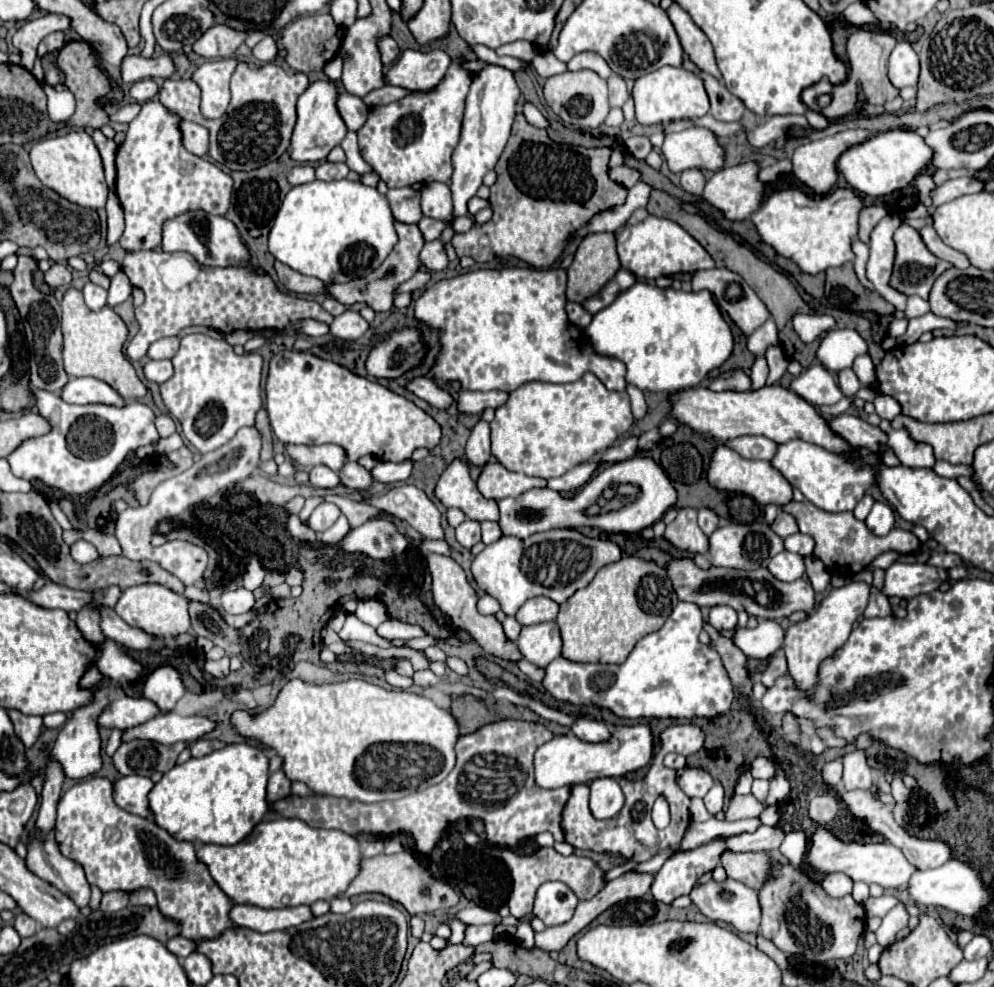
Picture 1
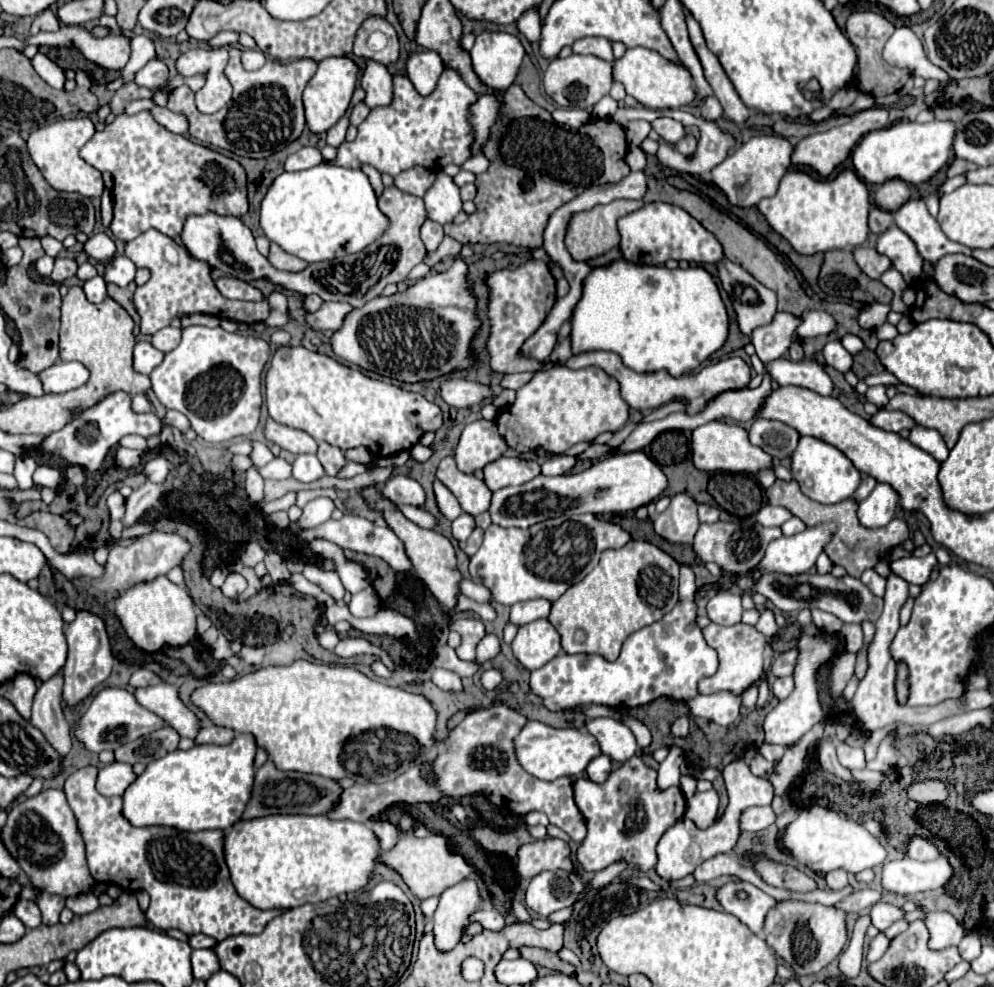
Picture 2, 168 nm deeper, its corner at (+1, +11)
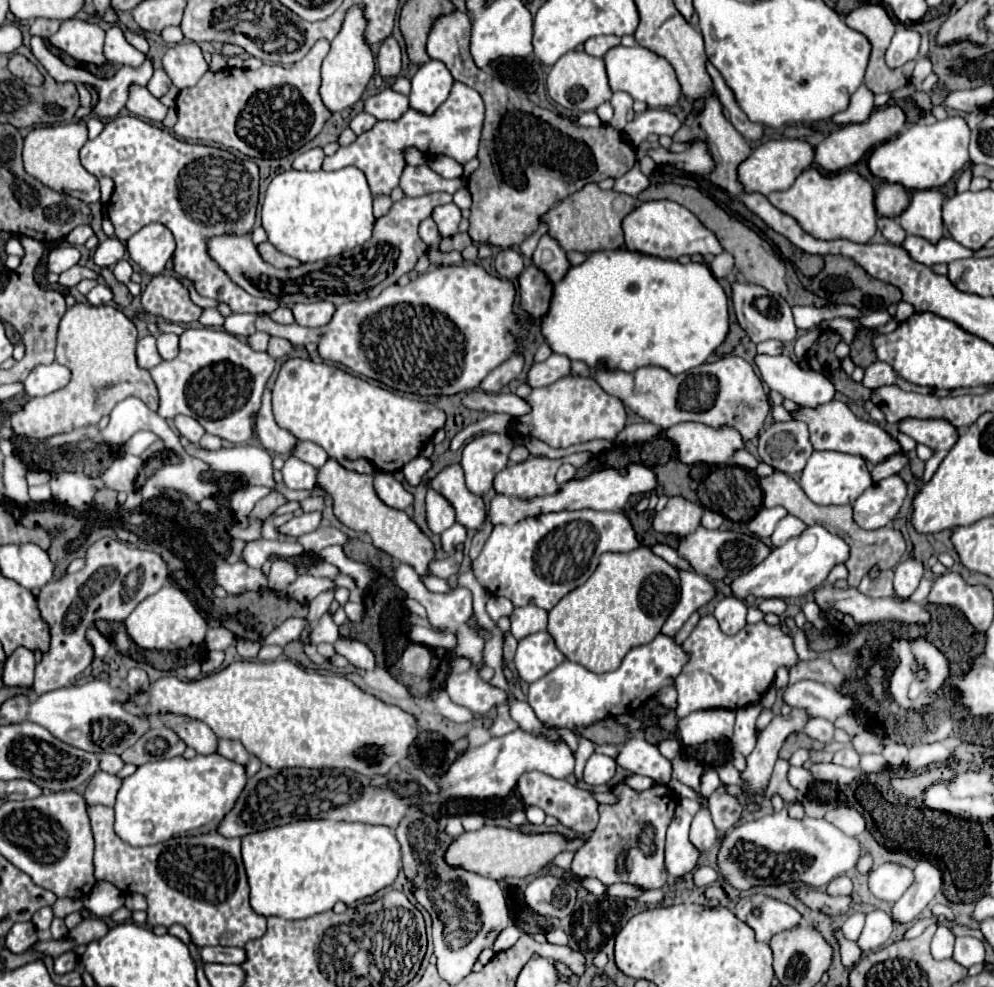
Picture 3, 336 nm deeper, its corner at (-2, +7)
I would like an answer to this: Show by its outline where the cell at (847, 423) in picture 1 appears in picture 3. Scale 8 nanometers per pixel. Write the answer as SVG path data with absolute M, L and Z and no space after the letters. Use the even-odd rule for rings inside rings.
M907 418L899 424L899 430L907 436L911 436L915 442L925 444L933 450L931 460L925 466L925 476L923 482L931 480L935 468L941 464L943 456L953 448L953 444L959 438L959 428L955 428L947 420L915 420Z

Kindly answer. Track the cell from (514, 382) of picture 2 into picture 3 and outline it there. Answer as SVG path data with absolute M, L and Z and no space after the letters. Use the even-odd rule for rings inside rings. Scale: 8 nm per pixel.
M551 354L545 362L533 364L533 368L529 370L529 386L531 388L549 386L569 374L571 374L571 360L561 354Z

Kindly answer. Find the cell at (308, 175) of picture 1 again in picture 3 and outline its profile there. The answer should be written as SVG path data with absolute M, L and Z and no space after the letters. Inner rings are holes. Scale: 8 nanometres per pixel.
M311 148L293 160L293 168L295 170L319 170L323 164L323 158L325 154L321 148Z

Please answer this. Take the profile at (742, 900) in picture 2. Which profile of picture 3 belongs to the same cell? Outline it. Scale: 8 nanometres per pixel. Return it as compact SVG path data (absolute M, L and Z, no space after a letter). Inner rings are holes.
M763 894L739 900L735 916L755 930L759 942L769 942L775 934L797 928L801 924L801 914L793 906Z

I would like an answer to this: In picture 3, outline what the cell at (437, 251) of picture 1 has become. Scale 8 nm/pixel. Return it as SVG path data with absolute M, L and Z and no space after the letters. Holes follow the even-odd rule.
M425 218L419 224L419 236L429 248L437 248L441 242L441 236L439 236L439 230L437 230L437 224L433 222L433 218Z

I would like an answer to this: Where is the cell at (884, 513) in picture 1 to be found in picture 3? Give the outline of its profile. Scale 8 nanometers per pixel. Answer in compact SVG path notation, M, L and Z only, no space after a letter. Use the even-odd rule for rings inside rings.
M899 474L883 478L853 502L853 520L865 530L883 528L895 520L905 496L907 484Z

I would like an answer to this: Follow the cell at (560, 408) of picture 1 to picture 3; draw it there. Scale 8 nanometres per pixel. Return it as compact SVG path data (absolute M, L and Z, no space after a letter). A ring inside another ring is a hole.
M565 376L555 384L533 388L527 398L531 404L531 412L515 420L515 432L521 438L539 438L551 448L569 448L571 444L591 442L591 440L609 440L615 442L617 434L623 430L627 414L625 406L619 398L607 394L593 378L583 376Z

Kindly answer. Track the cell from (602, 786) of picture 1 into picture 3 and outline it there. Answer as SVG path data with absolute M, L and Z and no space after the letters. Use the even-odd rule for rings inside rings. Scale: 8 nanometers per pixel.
M591 754L591 758L585 764L585 770L583 770L583 782L589 786L607 784L613 780L615 770L617 770L615 760L611 760L609 756L603 756L603 754Z

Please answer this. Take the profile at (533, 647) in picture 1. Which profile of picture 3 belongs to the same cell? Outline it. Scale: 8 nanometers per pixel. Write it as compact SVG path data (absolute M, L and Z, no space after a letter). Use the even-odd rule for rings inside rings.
M535 632L519 642L513 664L519 672L519 678L523 682L531 684L531 682L543 678L563 660L565 660L565 656L559 652L559 648L555 646L549 632Z

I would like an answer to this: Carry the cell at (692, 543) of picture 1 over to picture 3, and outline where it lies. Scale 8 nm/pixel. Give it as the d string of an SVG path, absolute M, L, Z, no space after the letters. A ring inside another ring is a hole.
M673 496L667 500L667 506L655 514L653 528L661 534L677 534L687 536L695 532L703 516L703 508L693 504L681 496Z

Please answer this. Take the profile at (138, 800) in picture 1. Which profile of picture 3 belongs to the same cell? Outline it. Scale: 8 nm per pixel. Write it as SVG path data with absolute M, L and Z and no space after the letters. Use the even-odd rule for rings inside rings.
M97 772L89 780L89 784L83 792L87 806L97 806L97 804L113 806L115 804L115 792L119 790L119 784L121 784L121 780L117 776L111 776L107 772Z

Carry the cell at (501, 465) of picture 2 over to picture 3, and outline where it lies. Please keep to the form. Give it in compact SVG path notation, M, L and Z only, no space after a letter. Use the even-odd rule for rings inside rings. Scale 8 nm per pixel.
M537 456L525 462L507 466L495 476L495 492L515 496L521 500L531 500L535 496L555 494L559 490L555 482L555 460Z

